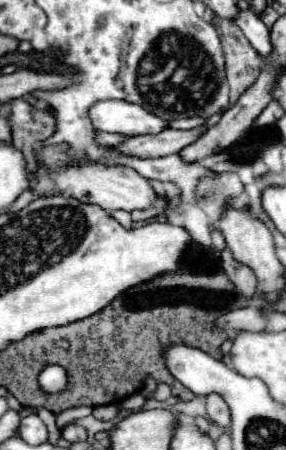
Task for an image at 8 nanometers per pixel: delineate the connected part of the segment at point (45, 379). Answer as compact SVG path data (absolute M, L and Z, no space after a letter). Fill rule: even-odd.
M46 366L38 380L40 380L42 390L56 394L56 392L64 390L64 386L66 386L66 370L62 366Z

